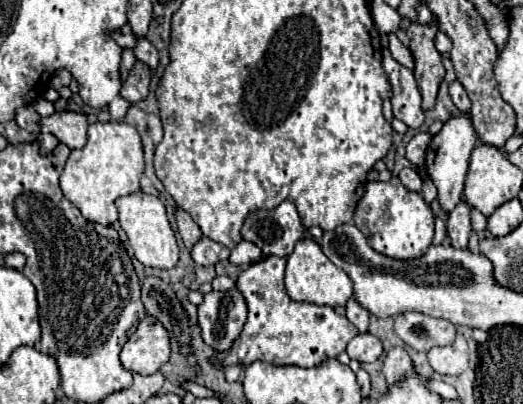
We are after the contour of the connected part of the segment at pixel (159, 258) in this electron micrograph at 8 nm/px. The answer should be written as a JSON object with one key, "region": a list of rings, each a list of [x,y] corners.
{"region":[[[137,191],[133,195],[119,197],[117,209],[119,209],[121,229],[127,233],[129,243],[133,247],[133,253],[143,265],[157,267],[157,269],[171,269],[171,267],[177,265],[179,245],[177,245],[175,233],[173,233],[173,229],[169,225],[165,205],[157,197],[151,197],[151,195],[145,195],[145,193]]]}

